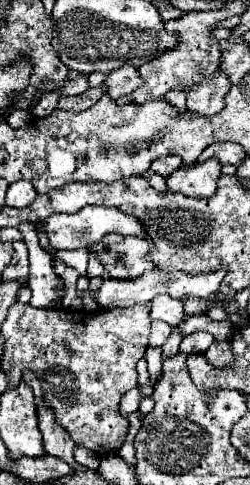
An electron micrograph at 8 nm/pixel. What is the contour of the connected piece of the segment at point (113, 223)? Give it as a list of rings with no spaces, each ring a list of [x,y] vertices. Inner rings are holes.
[[[85,206],[83,210],[79,210],[75,214],[53,214],[47,220],[41,220],[39,224],[35,224],[35,230],[37,232],[43,230],[47,234],[53,250],[89,248],[89,246],[101,242],[101,238],[109,232],[133,234],[133,236],[143,236],[145,238],[145,230],[141,230],[141,222],[137,224],[137,218],[129,218],[129,214],[121,214],[119,210],[109,210],[105,206]]]

